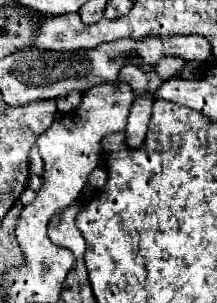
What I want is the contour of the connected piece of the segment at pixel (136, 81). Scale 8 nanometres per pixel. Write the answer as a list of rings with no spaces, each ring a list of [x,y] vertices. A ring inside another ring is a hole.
[[[125,66],[121,70],[121,76],[119,76],[125,84],[131,86],[131,90],[135,94],[143,94],[143,92],[151,92],[155,94],[159,90],[159,86],[163,84],[163,78],[159,78],[157,72],[143,72],[141,68],[137,66]]]

